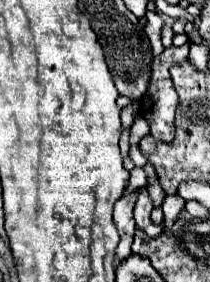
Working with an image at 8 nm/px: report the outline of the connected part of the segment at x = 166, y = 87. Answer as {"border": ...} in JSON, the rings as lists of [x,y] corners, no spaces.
{"border":[[[188,43],[182,47],[166,47],[152,63],[152,77],[148,91],[142,97],[142,117],[150,123],[150,135],[158,141],[172,141],[175,137],[175,113],[178,95],[170,81],[170,65],[188,59]]]}

